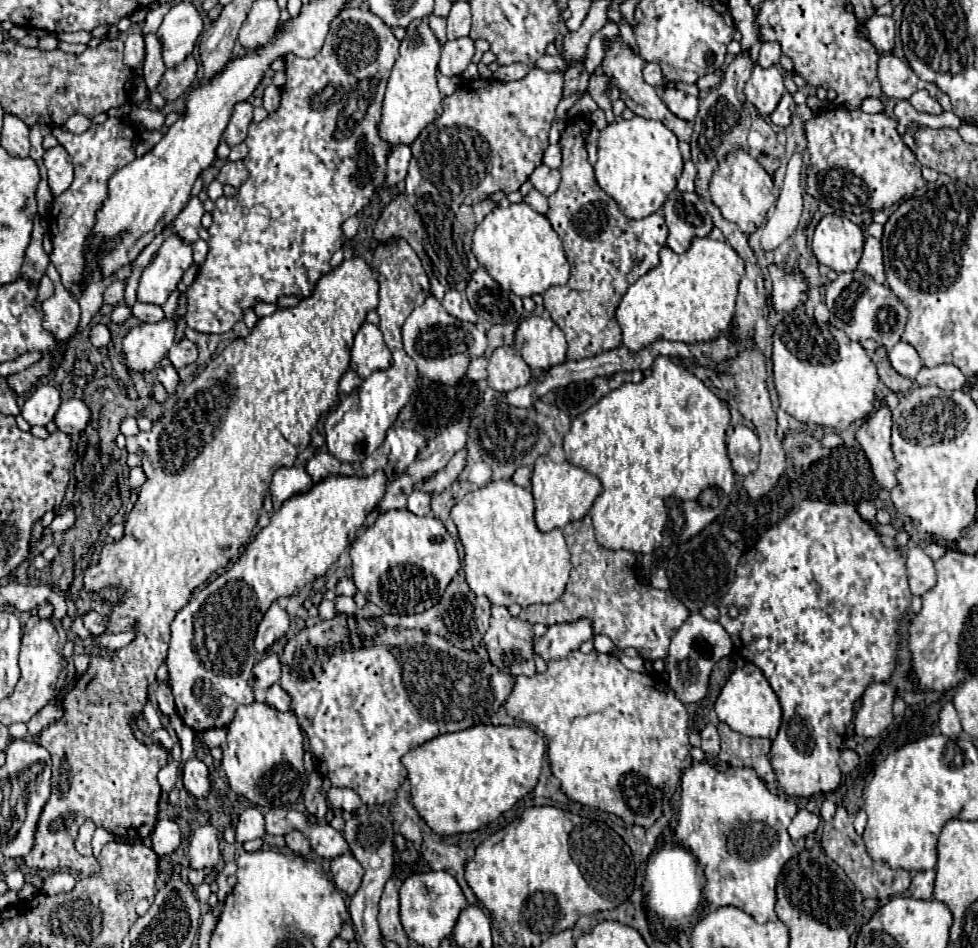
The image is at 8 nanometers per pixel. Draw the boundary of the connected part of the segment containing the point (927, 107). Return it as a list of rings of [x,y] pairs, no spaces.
[[[917,90],[917,92],[913,92],[911,98],[909,98],[909,102],[913,104],[915,110],[925,112],[925,114],[941,114],[941,112],[943,112],[941,104],[939,104],[935,98],[931,98],[927,90]]]

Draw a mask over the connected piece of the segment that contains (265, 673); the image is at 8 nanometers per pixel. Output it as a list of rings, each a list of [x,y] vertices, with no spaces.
[[[269,654],[253,666],[253,678],[255,678],[257,688],[267,690],[275,682],[279,682],[279,676],[281,676],[281,664],[279,664],[277,654]]]

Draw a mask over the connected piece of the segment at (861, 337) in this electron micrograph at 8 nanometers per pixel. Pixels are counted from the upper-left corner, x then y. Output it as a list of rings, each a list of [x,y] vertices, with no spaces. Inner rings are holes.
[[[859,270],[839,274],[839,278],[831,282],[825,290],[825,304],[831,312],[829,320],[831,326],[843,330],[855,342],[865,342],[867,338],[871,338],[889,350],[899,342],[905,330],[907,308],[897,300],[897,296],[887,286],[877,284],[869,274]]]

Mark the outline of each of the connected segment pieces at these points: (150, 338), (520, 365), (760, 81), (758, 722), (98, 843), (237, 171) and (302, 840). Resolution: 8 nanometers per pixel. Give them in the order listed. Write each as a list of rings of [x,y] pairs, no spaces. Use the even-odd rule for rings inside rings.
[[[167,318],[157,324],[139,324],[123,340],[125,366],[135,372],[151,372],[169,352],[175,338],[175,324]]]
[[[501,346],[493,352],[487,364],[487,374],[487,384],[497,392],[515,390],[531,380],[529,366],[511,346]]]
[[[757,64],[753,68],[751,78],[745,84],[747,102],[751,102],[759,110],[759,114],[769,116],[777,108],[777,102],[781,100],[783,94],[785,94],[785,84],[779,66],[761,68]]]
[[[747,662],[743,668],[737,668],[731,674],[731,678],[721,688],[721,694],[715,702],[715,712],[721,722],[729,724],[731,730],[745,734],[745,736],[761,736],[761,738],[773,740],[777,736],[779,726],[781,726],[779,700],[771,688],[771,684],[763,676],[763,672],[751,662]]]
[[[96,828],[92,840],[92,849],[95,857],[98,857],[103,846],[114,840],[115,836],[103,828]]]
[[[239,160],[239,162],[225,162],[223,166],[221,166],[221,170],[219,170],[219,174],[217,174],[217,180],[221,182],[221,184],[231,184],[231,186],[235,186],[235,188],[239,188],[243,182],[245,182],[245,178],[249,176],[249,172],[247,172],[247,168],[245,168],[245,164]]]
[[[295,830],[295,832],[289,832],[289,834],[285,836],[285,840],[287,840],[287,848],[291,848],[295,854],[307,856],[307,854],[311,852],[307,838],[305,838],[301,832],[297,832],[297,830]]]

